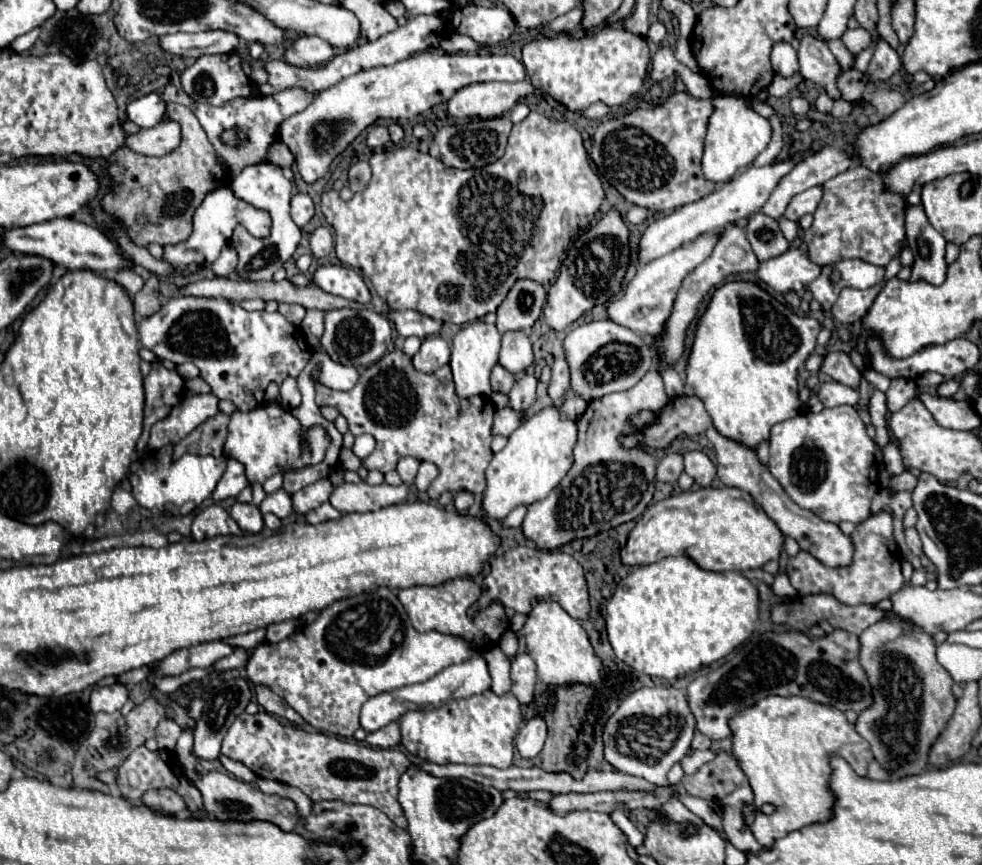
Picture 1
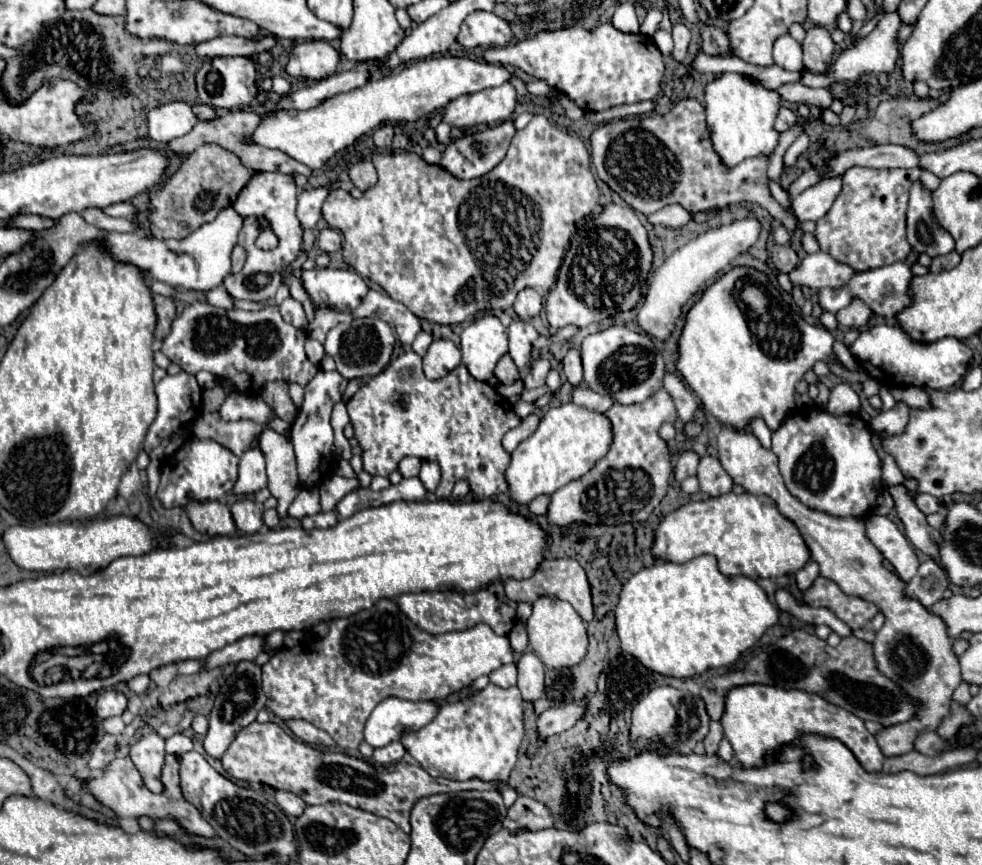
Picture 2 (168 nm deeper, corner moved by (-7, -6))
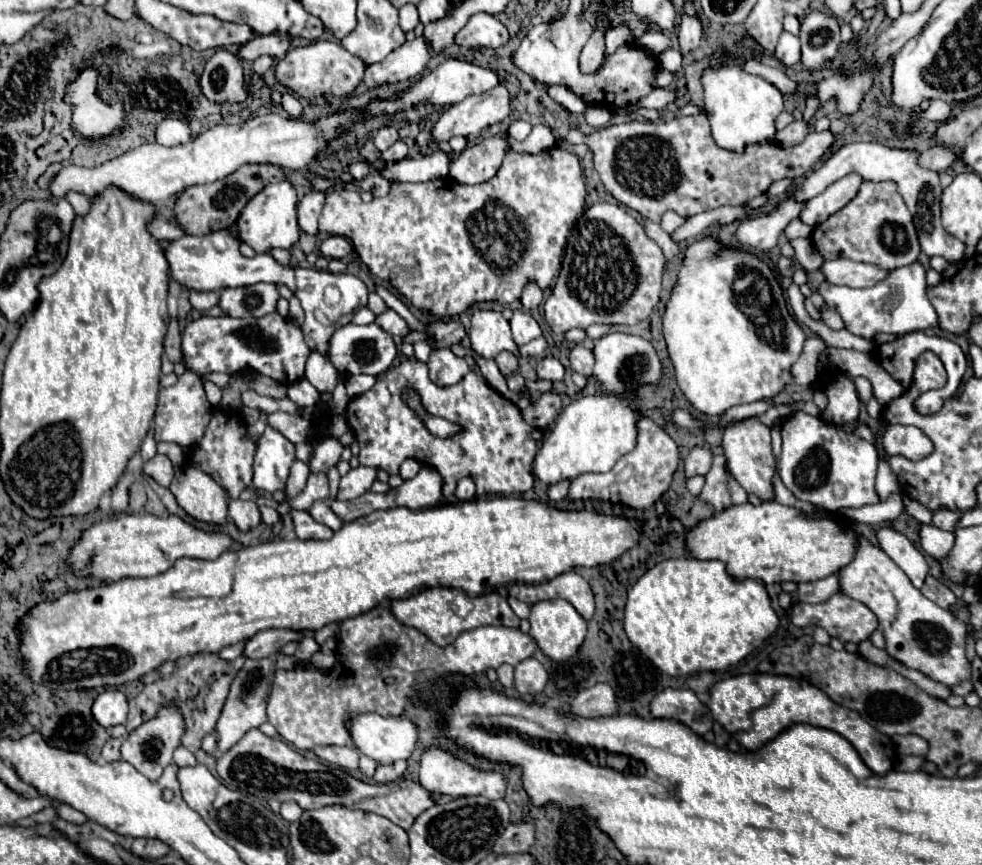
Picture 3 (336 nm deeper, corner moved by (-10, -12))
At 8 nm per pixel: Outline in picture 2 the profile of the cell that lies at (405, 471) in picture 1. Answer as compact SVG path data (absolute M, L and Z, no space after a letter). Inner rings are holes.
M410 456L410 458L402 458L400 464L398 464L398 472L404 476L404 478L412 478L412 476L418 476L418 470L420 470L420 460Z

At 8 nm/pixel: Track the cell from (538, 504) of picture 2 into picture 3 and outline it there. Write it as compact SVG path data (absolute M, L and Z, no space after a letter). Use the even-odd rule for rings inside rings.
M563 480L563 482L555 484L555 486L551 486L551 488L547 490L547 496L549 496L551 502L559 502L559 500L563 500L563 498L567 496L567 490L569 490L569 482Z

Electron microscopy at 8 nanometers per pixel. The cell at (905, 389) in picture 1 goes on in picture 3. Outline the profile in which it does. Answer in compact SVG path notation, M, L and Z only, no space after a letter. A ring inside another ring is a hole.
M903 424L887 426L881 442L883 442L883 450L887 456L901 454L909 460L921 460L929 456L933 450L931 440L919 428L903 426Z

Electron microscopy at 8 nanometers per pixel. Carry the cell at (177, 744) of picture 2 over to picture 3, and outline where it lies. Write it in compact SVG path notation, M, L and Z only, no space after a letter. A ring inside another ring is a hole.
M179 746L179 748L175 750L173 760L175 760L175 764L177 764L179 768L181 768L181 766L195 766L195 764L197 764L193 752L189 752L185 746Z

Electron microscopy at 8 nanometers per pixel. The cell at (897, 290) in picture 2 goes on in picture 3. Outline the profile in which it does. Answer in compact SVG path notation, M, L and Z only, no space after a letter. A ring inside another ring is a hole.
M919 262L911 266L895 268L887 274L885 280L877 282L871 288L847 288L847 286L833 286L823 282L819 286L819 294L825 298L829 310L835 310L845 320L845 328L857 336L873 338L879 332L887 334L909 334L913 330L925 330L937 326L937 312L927 298L927 282L925 282L925 268Z

